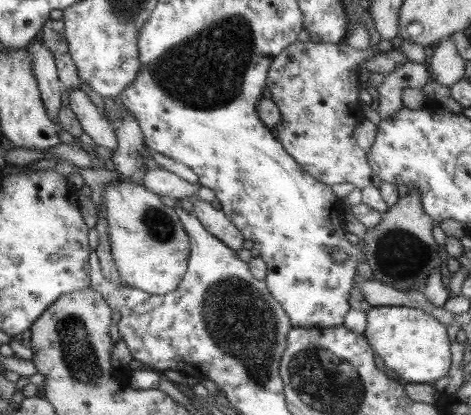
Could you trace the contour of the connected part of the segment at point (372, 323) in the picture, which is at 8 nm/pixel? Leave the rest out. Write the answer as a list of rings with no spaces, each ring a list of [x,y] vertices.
[[[406,306],[369,307],[363,332],[369,348],[383,360],[385,371],[395,372],[411,384],[432,385],[450,366],[450,342],[446,327],[423,310]]]

